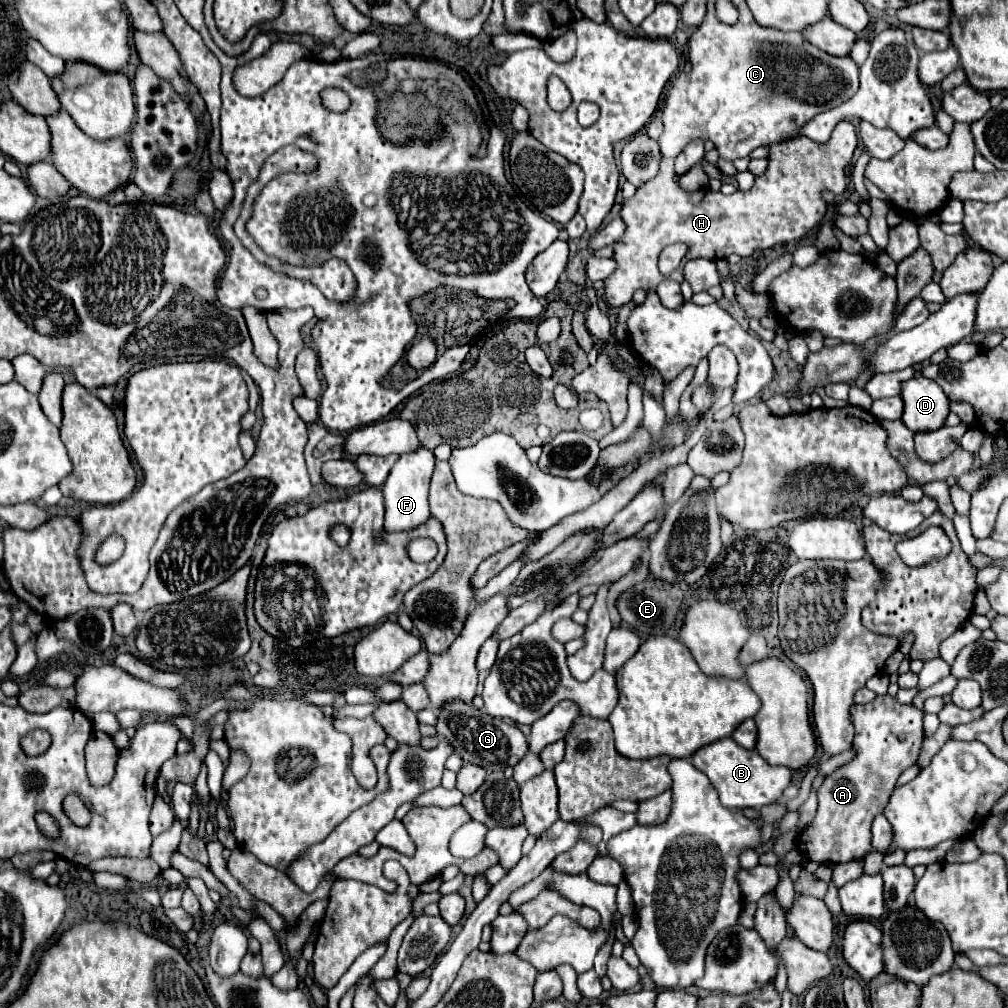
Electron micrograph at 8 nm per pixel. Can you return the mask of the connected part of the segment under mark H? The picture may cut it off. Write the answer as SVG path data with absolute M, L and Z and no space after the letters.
M841 121L823 145L803 135L779 145L773 143L769 145L767 171L755 179L749 191L735 191L733 195L723 195L709 187L685 191L677 183L673 159L663 159L659 173L623 203L621 219L627 229L613 245L617 269L615 275L605 281L607 303L625 305L631 301L634 291L655 290L665 279L657 269L659 253L671 243L685 243L691 259L705 257L717 261L731 253L749 257L755 251L765 251L779 243L799 241L825 217L827 203L823 201L821 191L829 189L835 195L845 191L845 167L849 165L855 147L855 127L849 121Z

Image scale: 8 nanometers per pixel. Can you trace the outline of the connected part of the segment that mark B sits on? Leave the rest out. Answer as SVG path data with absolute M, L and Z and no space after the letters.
M731 737L719 739L705 749L699 749L691 757L691 761L699 771L709 777L713 787L719 791L719 799L725 807L759 809L763 805L771 805L783 797L783 791L791 783L791 769L769 765L767 761L763 761L763 757L759 757L757 751L743 749Z

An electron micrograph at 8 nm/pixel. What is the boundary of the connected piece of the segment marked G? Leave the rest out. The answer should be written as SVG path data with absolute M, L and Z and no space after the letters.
M449 701L447 705L443 705L443 709L437 715L435 729L443 739L447 739L453 745L455 753L465 763L479 765L487 771L503 771L505 767L513 767L521 761L521 757L527 751L527 739L517 729L517 725L491 717L485 711L475 709L471 703L463 701Z

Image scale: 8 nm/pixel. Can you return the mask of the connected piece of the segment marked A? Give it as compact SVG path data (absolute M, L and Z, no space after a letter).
M891 695L875 697L867 705L855 705L851 709L851 721L855 725L853 747L857 749L857 757L851 763L839 767L835 773L825 777L821 789L817 791L817 797L819 797L817 815L813 819L813 823L807 829L803 829L797 837L797 843L799 843L797 849L809 861L815 861L815 863L835 863L837 865L837 863L861 859L869 853L869 849L871 849L871 823L873 823L875 815L883 813L883 809L885 809L885 805L887 805L887 801L895 789L899 775L917 763L921 743L925 739L923 711L919 711L915 705L901 705Z

